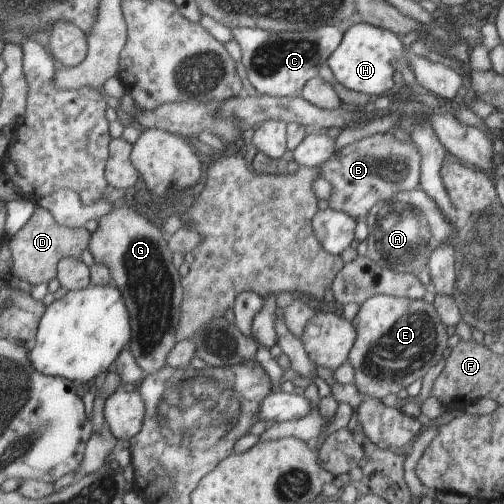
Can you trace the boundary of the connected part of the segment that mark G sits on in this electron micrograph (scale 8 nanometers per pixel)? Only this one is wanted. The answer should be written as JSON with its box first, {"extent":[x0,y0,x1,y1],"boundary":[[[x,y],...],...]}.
{"extent":[89,202,183,374],"boundary":[[[123,202],[115,204],[116,208],[98,220],[98,230],[91,234],[89,244],[94,263],[106,266],[111,273],[112,284],[120,290],[130,316],[130,351],[136,364],[145,374],[155,374],[167,368],[166,356],[176,346],[176,330],[180,322],[180,304],[183,289],[179,270],[173,264],[173,254],[167,246],[167,236],[153,221],[146,218],[143,211],[134,210]]]}

